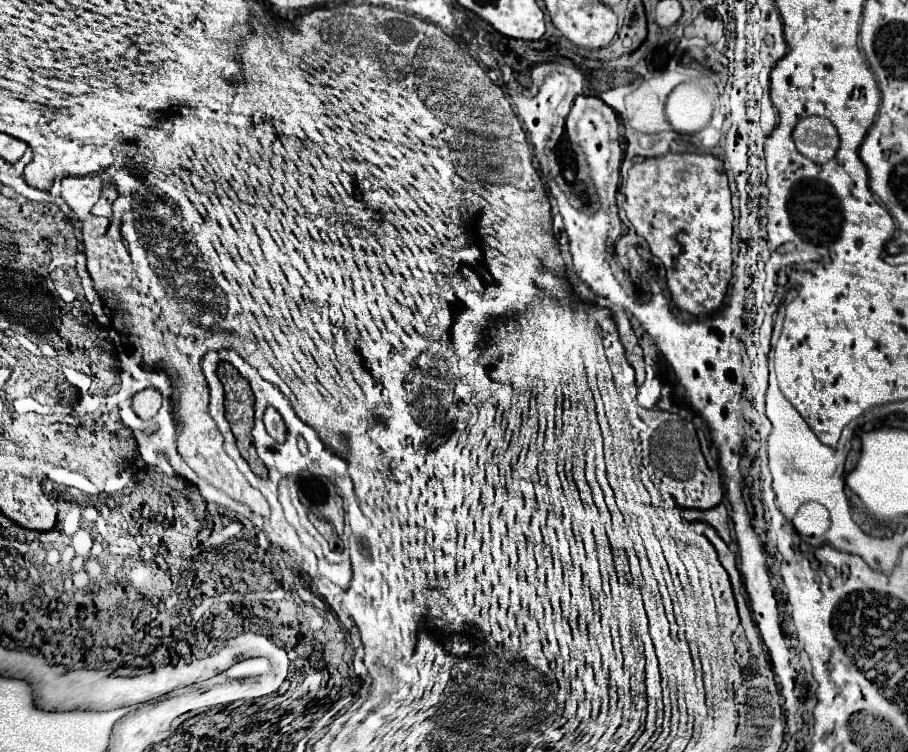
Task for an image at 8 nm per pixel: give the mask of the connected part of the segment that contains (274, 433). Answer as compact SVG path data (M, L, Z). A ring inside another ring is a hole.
M267 407L267 409L265 409L263 421L265 421L265 429L267 429L267 433L269 433L275 441L285 441L285 439L287 439L285 423L283 423L281 415L279 415L273 407Z

